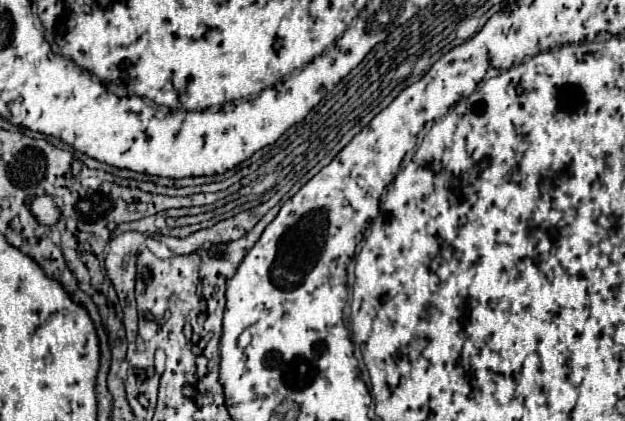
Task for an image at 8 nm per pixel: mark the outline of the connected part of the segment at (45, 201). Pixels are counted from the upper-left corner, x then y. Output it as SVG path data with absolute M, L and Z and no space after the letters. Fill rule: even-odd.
M51 195L33 197L29 209L31 209L31 213L33 213L33 217L37 219L39 225L51 227L51 225L55 225L55 223L61 219L61 211L55 207Z

